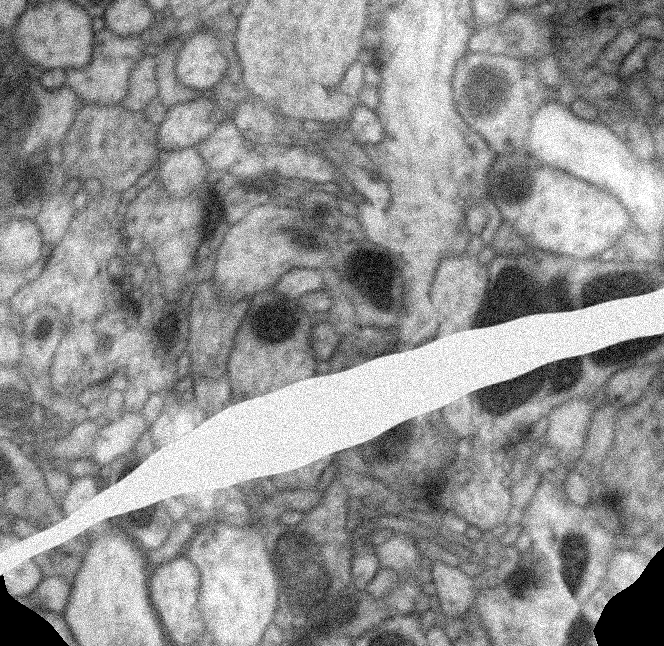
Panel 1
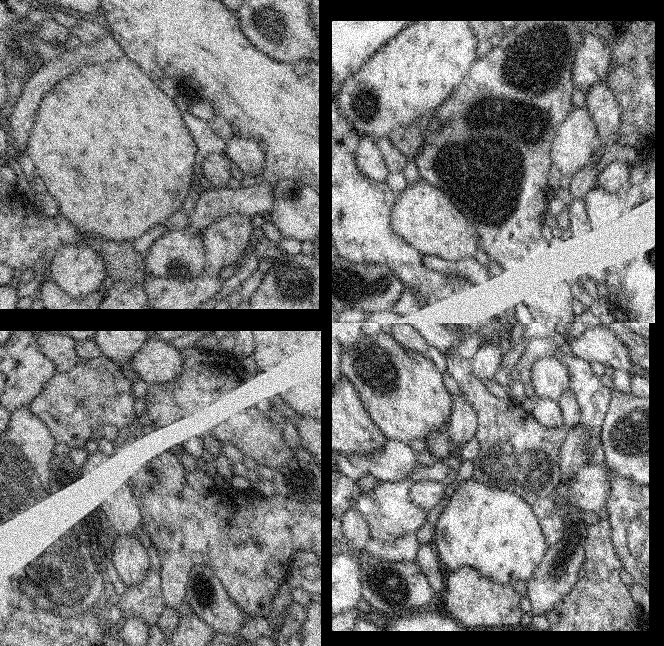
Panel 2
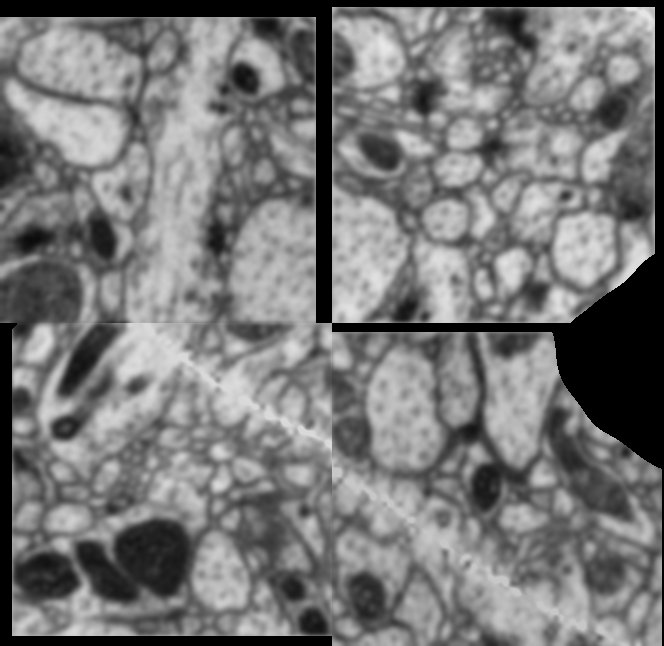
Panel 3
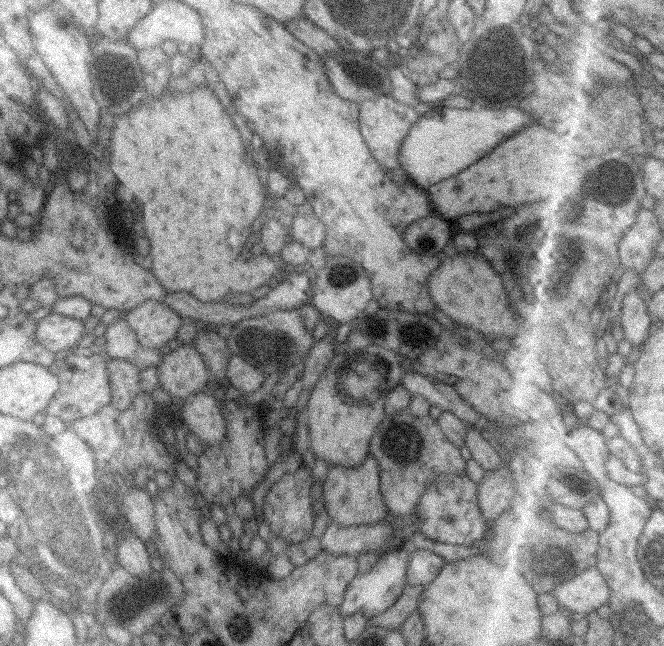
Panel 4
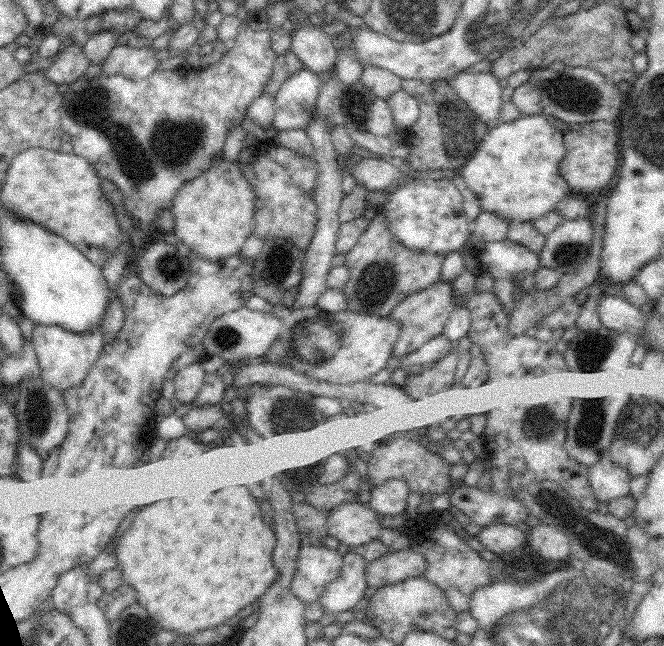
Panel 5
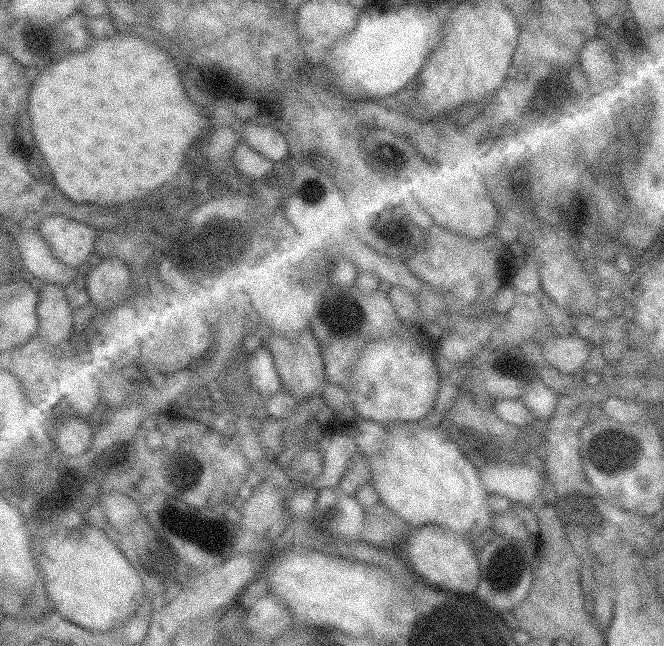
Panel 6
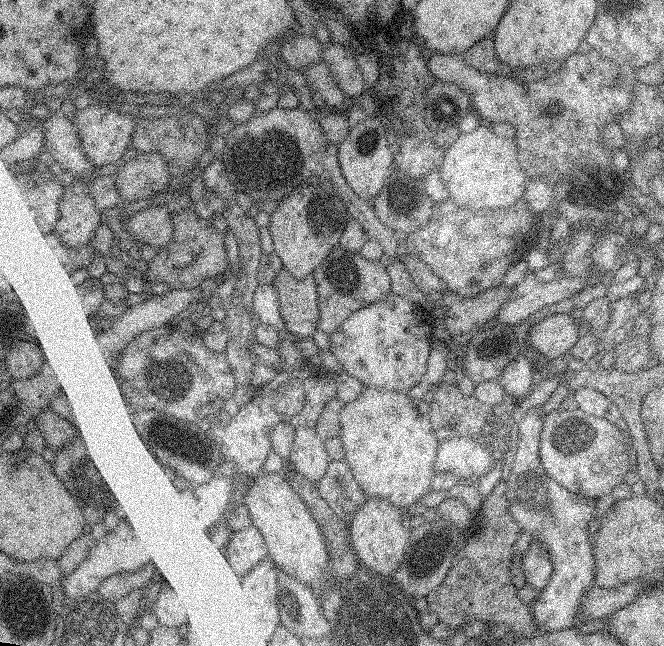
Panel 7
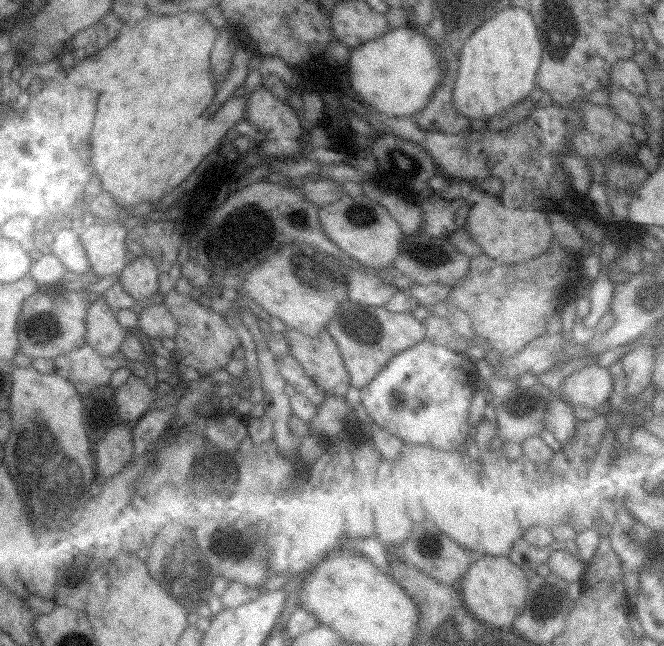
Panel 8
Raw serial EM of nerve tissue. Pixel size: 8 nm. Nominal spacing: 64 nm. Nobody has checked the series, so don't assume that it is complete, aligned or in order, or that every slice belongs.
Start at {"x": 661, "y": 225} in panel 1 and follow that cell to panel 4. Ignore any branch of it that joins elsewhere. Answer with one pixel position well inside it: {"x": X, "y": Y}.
{"x": 446, "y": 142}

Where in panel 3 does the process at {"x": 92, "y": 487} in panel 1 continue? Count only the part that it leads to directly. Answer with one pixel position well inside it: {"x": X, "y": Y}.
{"x": 544, "y": 474}

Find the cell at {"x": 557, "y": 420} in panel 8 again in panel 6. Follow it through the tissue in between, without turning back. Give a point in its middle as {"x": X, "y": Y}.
{"x": 540, "y": 402}

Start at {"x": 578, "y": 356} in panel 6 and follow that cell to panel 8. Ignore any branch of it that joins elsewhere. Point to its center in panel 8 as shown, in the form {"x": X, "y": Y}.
{"x": 590, "y": 388}

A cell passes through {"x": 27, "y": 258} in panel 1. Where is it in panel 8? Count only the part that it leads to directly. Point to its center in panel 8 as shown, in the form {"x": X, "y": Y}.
{"x": 114, "y": 452}

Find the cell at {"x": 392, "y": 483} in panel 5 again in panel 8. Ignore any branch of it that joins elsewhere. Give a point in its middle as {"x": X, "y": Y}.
{"x": 158, "y": 322}

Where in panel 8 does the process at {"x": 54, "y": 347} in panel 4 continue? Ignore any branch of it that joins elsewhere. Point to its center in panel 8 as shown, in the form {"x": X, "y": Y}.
{"x": 6, "y": 260}

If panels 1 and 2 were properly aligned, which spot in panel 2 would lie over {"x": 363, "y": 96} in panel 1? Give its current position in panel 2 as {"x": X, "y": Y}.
{"x": 218, "y": 133}

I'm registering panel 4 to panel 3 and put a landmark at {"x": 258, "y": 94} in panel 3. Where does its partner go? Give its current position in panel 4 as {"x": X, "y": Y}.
{"x": 322, "y": 278}

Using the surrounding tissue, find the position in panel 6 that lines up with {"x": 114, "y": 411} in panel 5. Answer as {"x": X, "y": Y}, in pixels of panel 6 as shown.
{"x": 261, "y": 53}

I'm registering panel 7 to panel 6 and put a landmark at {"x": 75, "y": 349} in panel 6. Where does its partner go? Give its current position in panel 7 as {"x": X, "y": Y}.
{"x": 98, "y": 246}

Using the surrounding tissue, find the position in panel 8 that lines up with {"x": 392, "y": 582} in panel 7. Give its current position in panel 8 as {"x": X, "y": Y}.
{"x": 518, "y": 631}

